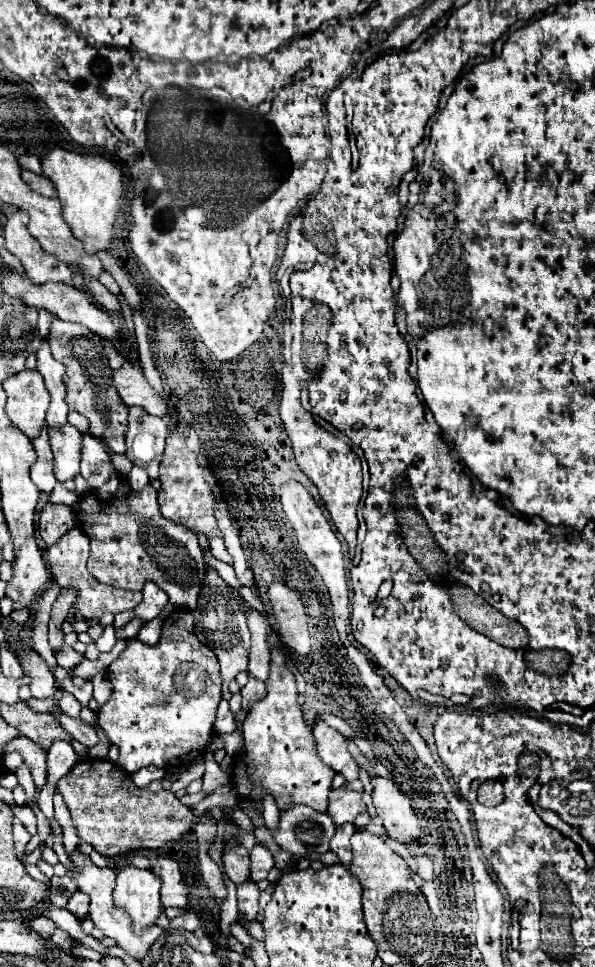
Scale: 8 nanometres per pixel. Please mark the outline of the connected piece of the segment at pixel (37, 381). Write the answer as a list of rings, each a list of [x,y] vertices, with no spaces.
[[[23,370],[3,382],[7,392],[7,416],[31,440],[45,426],[49,392],[37,370]]]

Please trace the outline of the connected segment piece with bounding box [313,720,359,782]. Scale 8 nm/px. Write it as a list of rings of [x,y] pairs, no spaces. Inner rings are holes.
[[[317,722],[313,726],[313,736],[317,742],[317,754],[319,758],[333,768],[337,774],[345,778],[345,782],[353,782],[359,776],[359,768],[353,760],[353,756],[347,750],[345,736],[339,734],[335,728],[327,726],[325,722]]]

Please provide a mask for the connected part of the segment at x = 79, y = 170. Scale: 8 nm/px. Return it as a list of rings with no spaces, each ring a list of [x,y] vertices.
[[[65,147],[49,148],[41,158],[43,176],[47,176],[55,188],[57,198],[63,204],[63,216],[71,226],[75,238],[83,242],[87,254],[107,250],[113,240],[113,218],[119,210],[119,198],[123,192],[123,174],[115,162],[101,154],[79,154]]]

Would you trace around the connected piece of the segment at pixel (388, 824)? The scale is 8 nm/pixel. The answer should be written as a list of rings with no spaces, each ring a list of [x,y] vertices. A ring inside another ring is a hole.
[[[375,776],[371,778],[371,784],[373,804],[387,834],[399,842],[417,840],[421,836],[421,826],[413,812],[411,800],[399,790],[393,780]]]

